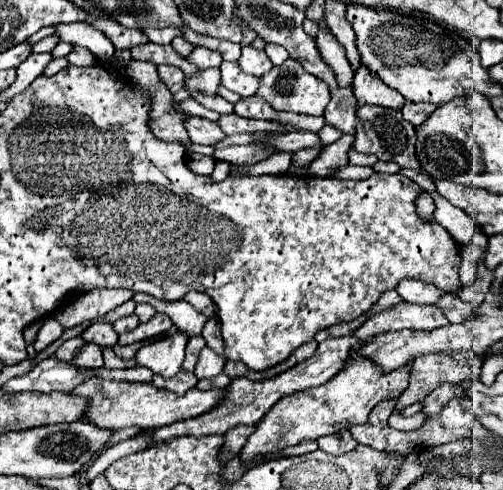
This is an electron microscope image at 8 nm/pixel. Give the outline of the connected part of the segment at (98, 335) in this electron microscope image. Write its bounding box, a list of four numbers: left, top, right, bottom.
[83,323,117,347]

